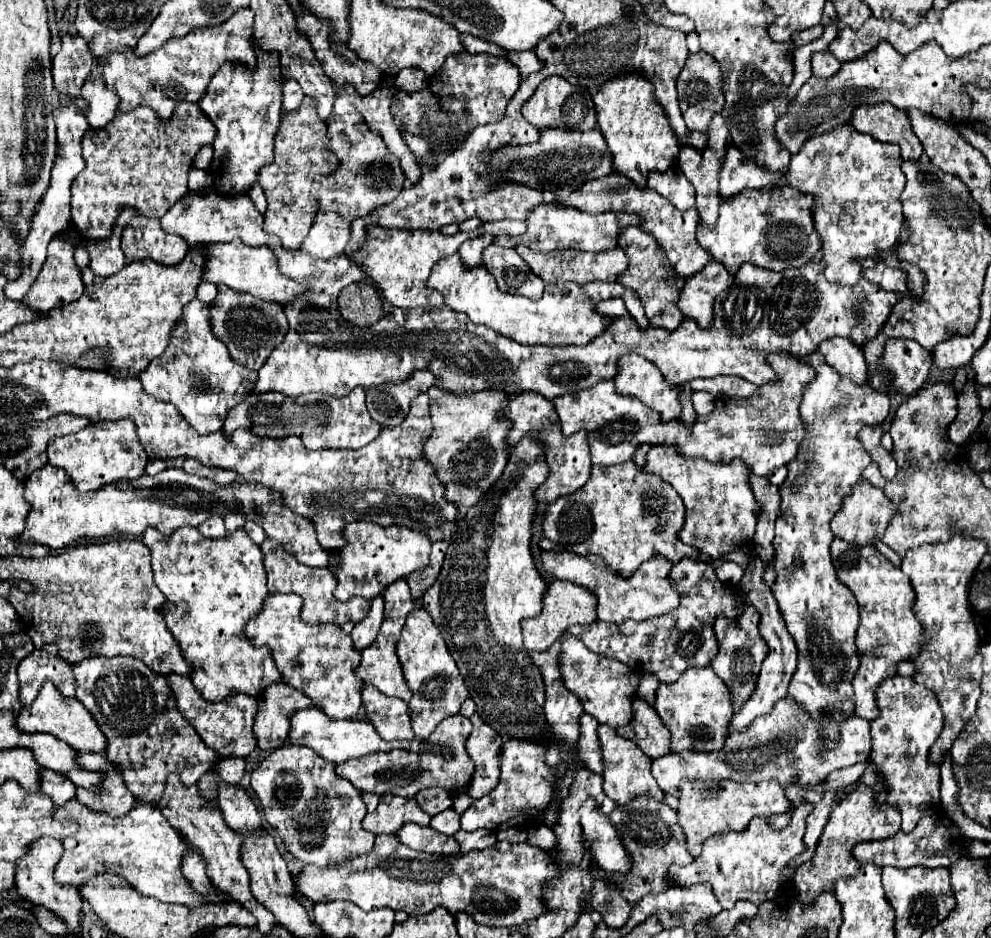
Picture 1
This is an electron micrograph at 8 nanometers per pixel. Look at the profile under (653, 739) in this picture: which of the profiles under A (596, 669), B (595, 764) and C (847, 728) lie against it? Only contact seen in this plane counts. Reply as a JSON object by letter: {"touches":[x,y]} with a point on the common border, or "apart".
{"A":{"touches":[631,714]},"B":"apart","C":{"touches":[660,756]}}

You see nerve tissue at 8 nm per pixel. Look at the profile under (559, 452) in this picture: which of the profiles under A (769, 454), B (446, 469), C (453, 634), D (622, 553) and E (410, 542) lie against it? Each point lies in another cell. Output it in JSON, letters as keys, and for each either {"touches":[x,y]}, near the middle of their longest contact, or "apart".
{"A":{"touches":[559,424]},"B":{"touches":[505,420]},"C":{"touches":[544,461]},"D":{"touches":[576,490]},"E":"apart"}

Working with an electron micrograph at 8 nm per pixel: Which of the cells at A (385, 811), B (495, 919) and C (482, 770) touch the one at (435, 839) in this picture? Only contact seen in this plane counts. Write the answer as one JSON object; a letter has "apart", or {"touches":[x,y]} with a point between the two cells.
{"A":{"touches":[410,822]},"B":{"touches":[422,851]},"C":"apart"}

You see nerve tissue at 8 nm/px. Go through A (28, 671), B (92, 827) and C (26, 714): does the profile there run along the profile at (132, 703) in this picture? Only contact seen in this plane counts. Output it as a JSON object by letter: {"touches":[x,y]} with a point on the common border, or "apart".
{"A":{"touches":[75,680]},"B":{"touches":[147,804]},"C":{"touches":[95,720]}}

